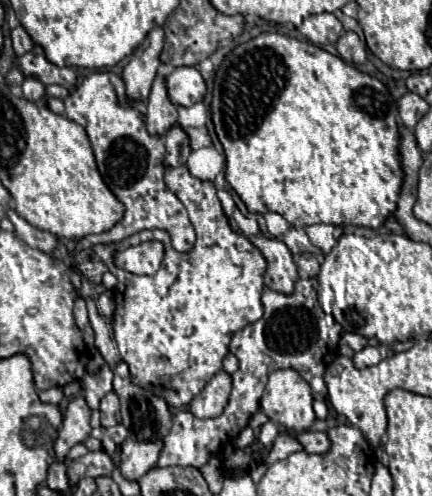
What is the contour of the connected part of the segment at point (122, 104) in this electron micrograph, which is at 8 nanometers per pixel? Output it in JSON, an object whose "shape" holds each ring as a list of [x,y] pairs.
{"shape":[[[98,71],[88,75],[82,85],[64,99],[66,117],[82,125],[90,137],[98,169],[114,195],[126,205],[126,215],[110,231],[100,235],[88,235],[78,241],[76,249],[92,247],[102,241],[121,242],[144,229],[166,229],[172,237],[176,251],[190,251],[196,243],[194,227],[188,219],[186,207],[170,193],[164,183],[164,139],[146,131],[146,105],[142,101],[130,101],[124,93],[120,75]]]}

